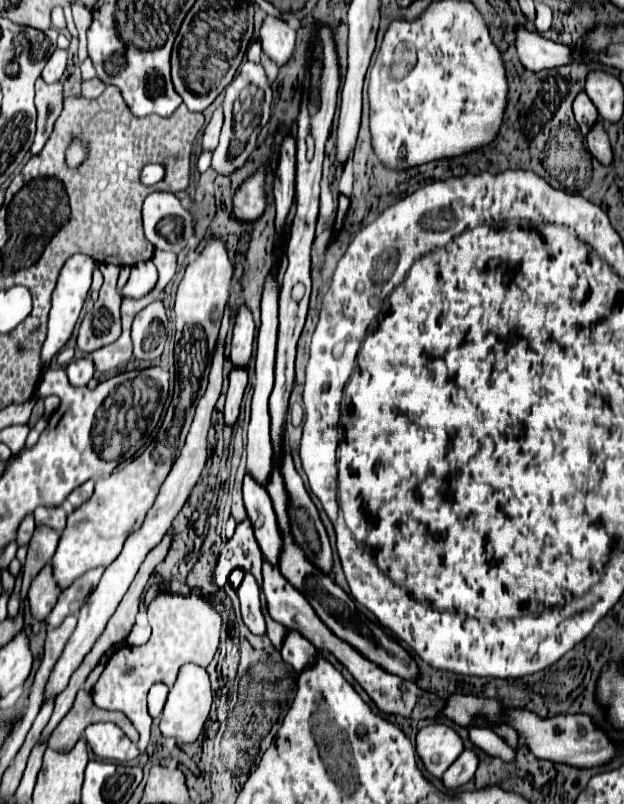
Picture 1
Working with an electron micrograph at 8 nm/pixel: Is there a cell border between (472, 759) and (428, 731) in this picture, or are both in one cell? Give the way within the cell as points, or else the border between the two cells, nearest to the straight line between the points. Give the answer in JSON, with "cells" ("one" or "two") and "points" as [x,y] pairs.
{"cells":"two","points":[[441,779],[444,772],[452,765],[452,762],[466,749]]}

